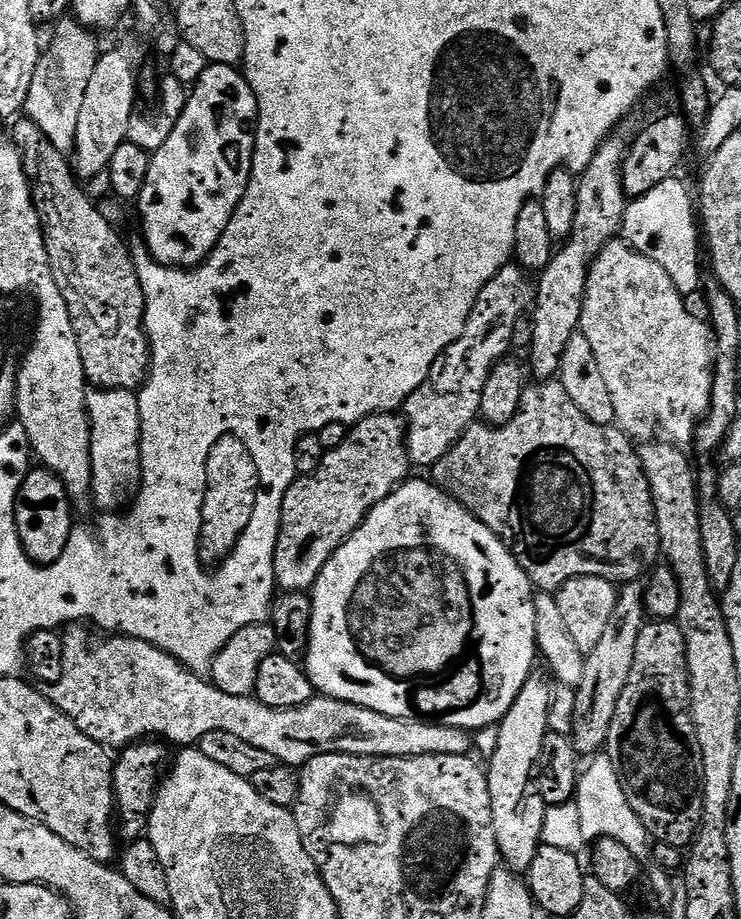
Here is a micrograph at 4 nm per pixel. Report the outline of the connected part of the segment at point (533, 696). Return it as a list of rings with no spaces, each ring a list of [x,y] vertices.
[[[533,670],[526,686],[518,690],[514,706],[501,718],[496,732],[496,749],[492,761],[486,764],[490,786],[490,806],[494,822],[494,838],[498,842],[500,860],[517,874],[527,873],[534,854],[541,845],[546,805],[543,800],[528,800],[528,783],[533,783],[544,739],[549,732],[548,715],[553,700],[554,680],[547,671]]]

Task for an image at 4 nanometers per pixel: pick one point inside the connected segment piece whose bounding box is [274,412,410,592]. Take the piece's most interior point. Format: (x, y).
(321, 511)

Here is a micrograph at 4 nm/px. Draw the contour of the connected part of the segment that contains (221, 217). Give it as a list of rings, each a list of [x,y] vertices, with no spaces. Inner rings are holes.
[[[209,64],[199,81],[191,89],[185,110],[178,119],[178,124],[170,133],[170,138],[166,139],[166,144],[152,153],[150,162],[150,174],[146,174],[144,188],[140,191],[138,207],[140,207],[140,220],[144,223],[143,243],[148,245],[149,252],[153,259],[160,264],[167,264],[173,268],[194,268],[197,264],[203,264],[208,259],[208,255],[216,248],[216,243],[226,230],[230,218],[235,214],[236,208],[242,202],[242,198],[248,189],[250,174],[252,173],[252,159],[256,153],[256,126],[260,115],[260,103],[257,102],[252,87],[248,85],[248,80],[239,67],[230,64]]]

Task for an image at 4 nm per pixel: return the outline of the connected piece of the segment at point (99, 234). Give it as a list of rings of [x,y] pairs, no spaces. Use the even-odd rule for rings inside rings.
[[[20,118],[13,124],[16,125],[12,128],[10,139],[22,154],[24,169],[32,181],[32,197],[40,221],[44,223],[44,237],[58,290],[62,290],[62,298],[66,298],[66,306],[70,310],[78,350],[82,354],[84,375],[89,385],[98,388],[139,389],[148,379],[152,349],[148,333],[144,331],[144,291],[129,245],[124,245],[123,238],[112,229],[111,222],[96,209],[99,208],[97,201],[87,196],[69,157],[55,148],[34,121]]]

